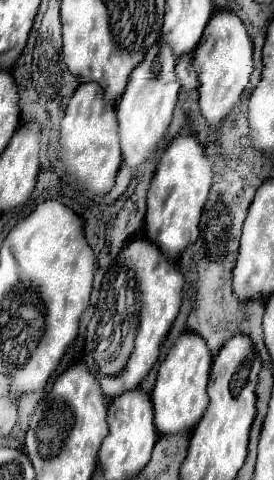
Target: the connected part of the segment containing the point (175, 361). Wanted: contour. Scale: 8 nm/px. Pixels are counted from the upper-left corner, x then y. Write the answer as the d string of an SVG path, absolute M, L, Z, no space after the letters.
M182 333L160 363L156 385L152 391L154 423L160 433L172 435L180 431L192 431L208 407L206 383L210 375L212 353L206 341L198 333Z

